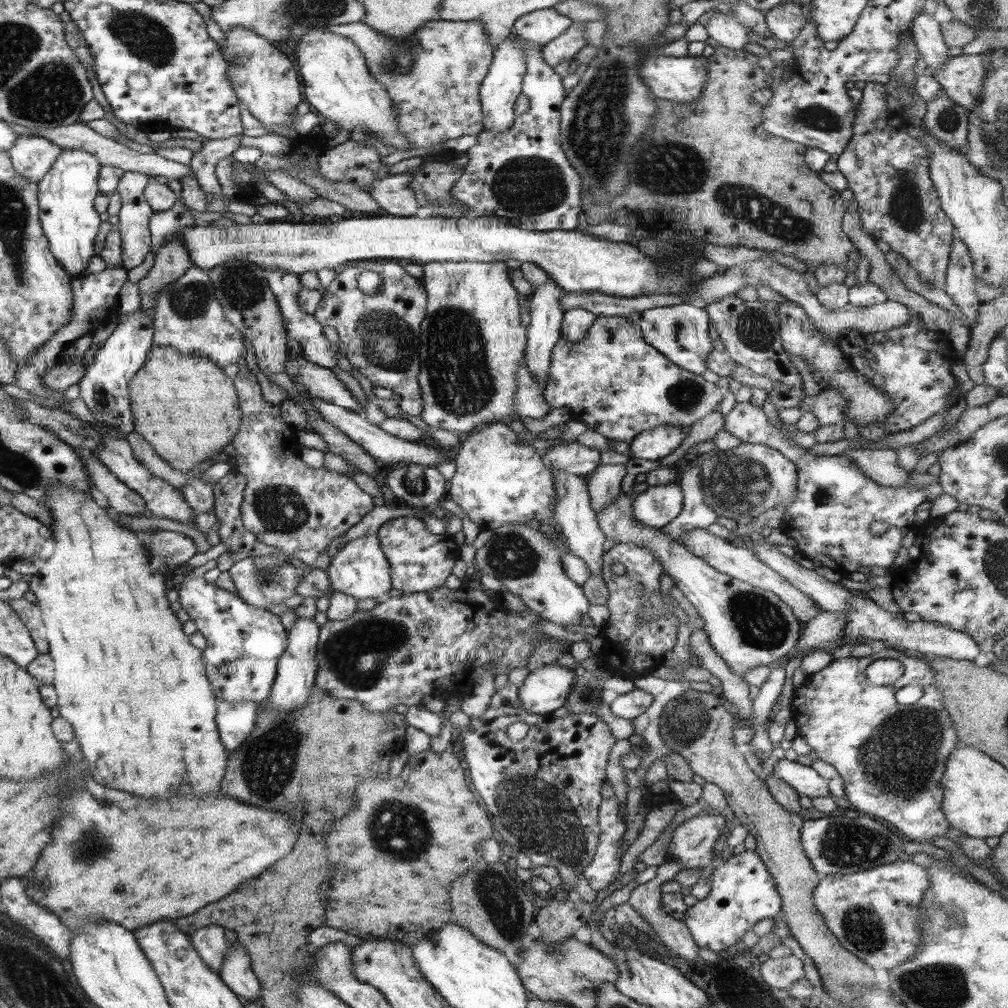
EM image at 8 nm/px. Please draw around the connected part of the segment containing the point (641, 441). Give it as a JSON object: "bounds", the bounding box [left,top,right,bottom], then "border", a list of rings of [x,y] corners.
{"bounds":[629,424,688,460],"border":[[[671,424],[641,432],[634,437],[632,442],[629,442],[630,458],[648,460],[666,458],[668,454],[672,454],[676,450],[676,447],[680,446],[688,432],[688,426],[681,428],[681,426]]]}

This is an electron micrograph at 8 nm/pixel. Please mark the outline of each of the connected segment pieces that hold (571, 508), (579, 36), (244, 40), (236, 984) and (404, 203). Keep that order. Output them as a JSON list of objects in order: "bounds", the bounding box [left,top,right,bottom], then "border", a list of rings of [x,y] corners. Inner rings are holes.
[{"bounds":[550,467,606,576],"border":[[[550,467],[550,472],[554,476],[554,490],[556,490],[556,507],[552,515],[552,520],[556,524],[556,530],[561,534],[562,538],[566,539],[567,550],[581,558],[589,568],[590,574],[594,576],[602,576],[604,548],[602,545],[606,540],[604,532],[600,530],[597,522],[597,513],[592,510],[592,500],[587,490],[587,480],[584,477],[568,474],[564,471],[558,471],[554,467]]]},{"bounds":[542,22,588,68],"border":[[[572,22],[568,31],[562,36],[542,45],[542,59],[546,65],[554,68],[556,65],[574,58],[574,56],[584,47],[588,46],[584,39],[583,30],[588,22]]]},{"bounds":[222,27,322,135],"border":[[[234,27],[225,34],[226,39],[222,46],[226,62],[230,62],[229,78],[242,99],[246,109],[259,120],[264,129],[270,127],[291,128],[299,135],[308,135],[312,128],[322,125],[322,118],[311,110],[308,114],[296,114],[296,106],[302,102],[302,84],[298,72],[290,58],[274,48],[270,42],[254,31],[242,27]]]},{"bounds":[220,940,261,1003],"border":[[[236,940],[235,944],[228,944],[228,953],[224,957],[224,965],[222,965],[222,971],[220,971],[220,979],[236,994],[240,997],[242,1002],[245,1003],[259,1003],[261,999],[261,986],[256,974],[250,969],[250,958],[248,953],[244,949],[244,945]]]},{"bounds":[369,173,419,217],"border":[[[400,173],[379,178],[369,190],[370,196],[381,210],[392,216],[411,217],[416,214],[419,202],[411,187],[412,173]]]}]

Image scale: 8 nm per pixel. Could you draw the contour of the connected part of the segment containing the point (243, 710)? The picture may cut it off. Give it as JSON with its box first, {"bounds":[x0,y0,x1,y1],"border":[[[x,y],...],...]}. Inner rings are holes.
{"bounds":[216,700,259,752],"border":[[[217,700],[216,706],[220,741],[228,752],[238,750],[254,730],[259,704],[251,700],[239,700],[237,704]]]}

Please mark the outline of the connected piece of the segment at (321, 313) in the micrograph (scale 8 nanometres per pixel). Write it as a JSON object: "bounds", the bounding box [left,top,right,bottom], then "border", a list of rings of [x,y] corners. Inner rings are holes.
{"bounds":[314,261,427,416],"border":[[[353,261],[348,268],[336,273],[336,278],[325,288],[321,301],[318,303],[314,318],[322,326],[333,326],[339,334],[339,342],[345,357],[351,365],[358,369],[374,387],[390,388],[400,394],[400,408],[406,414],[420,416],[423,409],[421,384],[418,382],[420,372],[420,333],[421,322],[426,318],[427,292],[420,280],[412,277],[395,261]],[[364,270],[372,270],[380,274],[380,290],[378,294],[364,294],[358,288],[358,276]]]}

